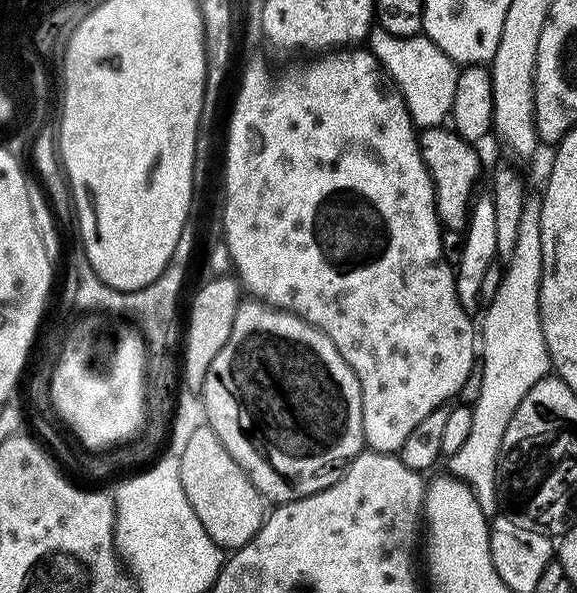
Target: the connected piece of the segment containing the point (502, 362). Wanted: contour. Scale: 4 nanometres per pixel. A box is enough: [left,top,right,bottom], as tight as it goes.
[448,197,551,516]

